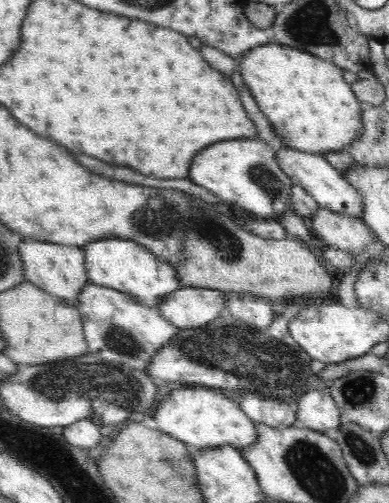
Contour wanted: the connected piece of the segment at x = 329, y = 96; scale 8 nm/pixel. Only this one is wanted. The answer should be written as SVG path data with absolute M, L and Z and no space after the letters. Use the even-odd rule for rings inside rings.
M274 43L254 47L252 51L237 59L243 83L247 85L260 111L268 117L275 134L283 140L286 148L325 155L330 151L341 151L354 141L364 129L361 102L350 84L342 76L343 69L331 61L320 59L311 53Z

